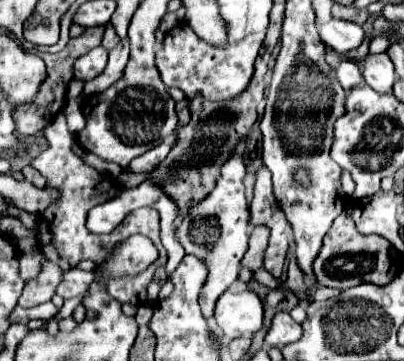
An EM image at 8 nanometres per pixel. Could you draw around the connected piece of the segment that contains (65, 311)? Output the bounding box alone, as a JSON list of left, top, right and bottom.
[55,293,87,323]

